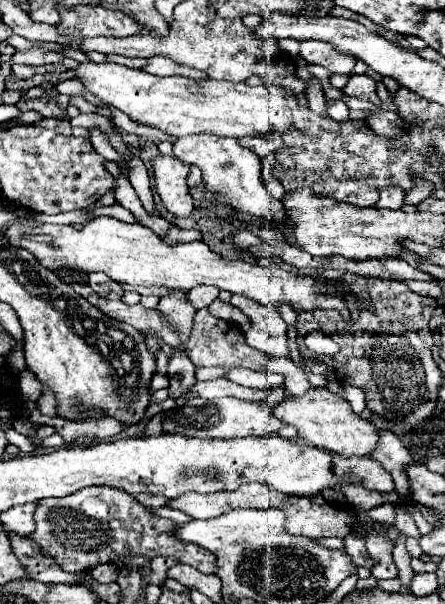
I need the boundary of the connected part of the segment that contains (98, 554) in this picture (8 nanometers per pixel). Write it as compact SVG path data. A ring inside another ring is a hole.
M89 486L65 498L45 498L37 502L35 524L37 530L29 538L33 538L43 552L53 556L65 572L93 570L95 566L111 564L121 556L171 556L181 564L201 570L203 574L217 572L217 560L209 550L177 540L177 536L169 536L169 532L177 528L175 522L153 516L151 508L139 504L131 494L109 486ZM89 498L99 498L105 504L105 516L89 516L81 510L81 504Z

